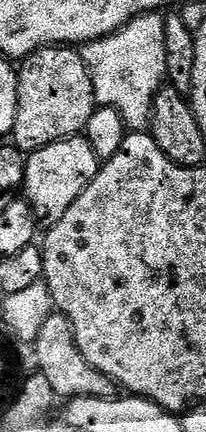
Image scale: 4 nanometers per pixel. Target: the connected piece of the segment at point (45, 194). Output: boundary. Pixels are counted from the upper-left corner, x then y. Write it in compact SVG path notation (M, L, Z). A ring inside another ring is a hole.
M83 135L55 141L27 154L22 197L34 211L37 222L44 227L56 225L58 219L70 211L74 199L82 195L94 175L98 175L101 164L98 155L94 155L94 147L90 147Z

